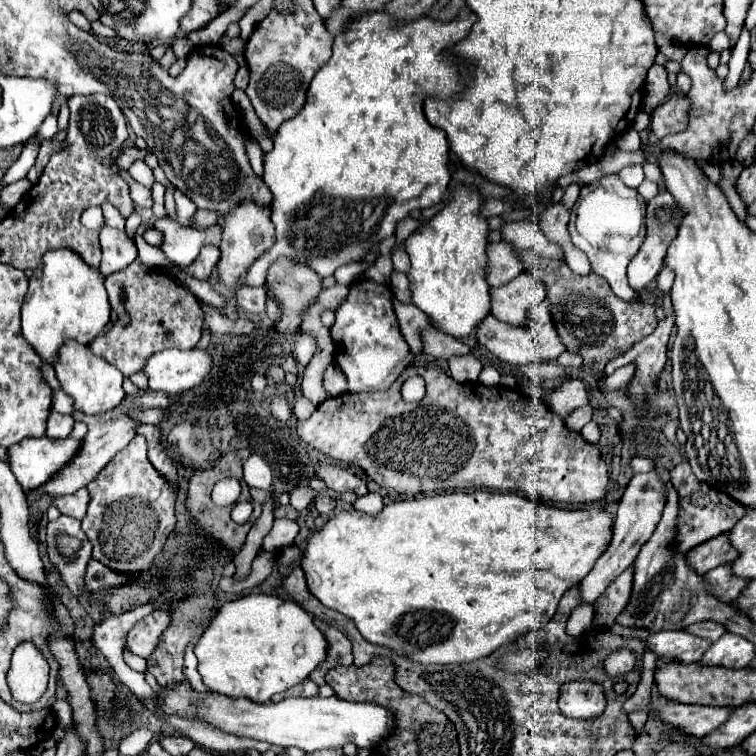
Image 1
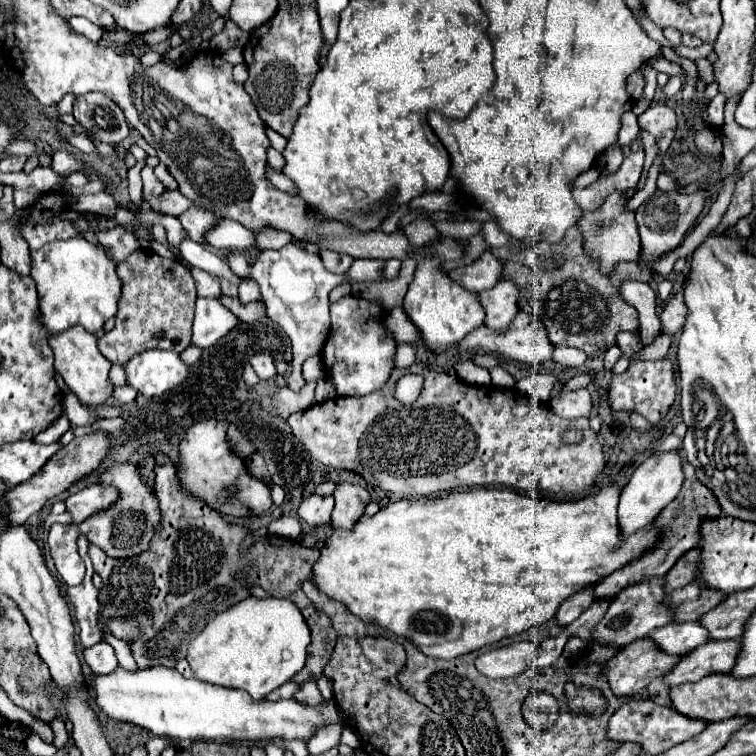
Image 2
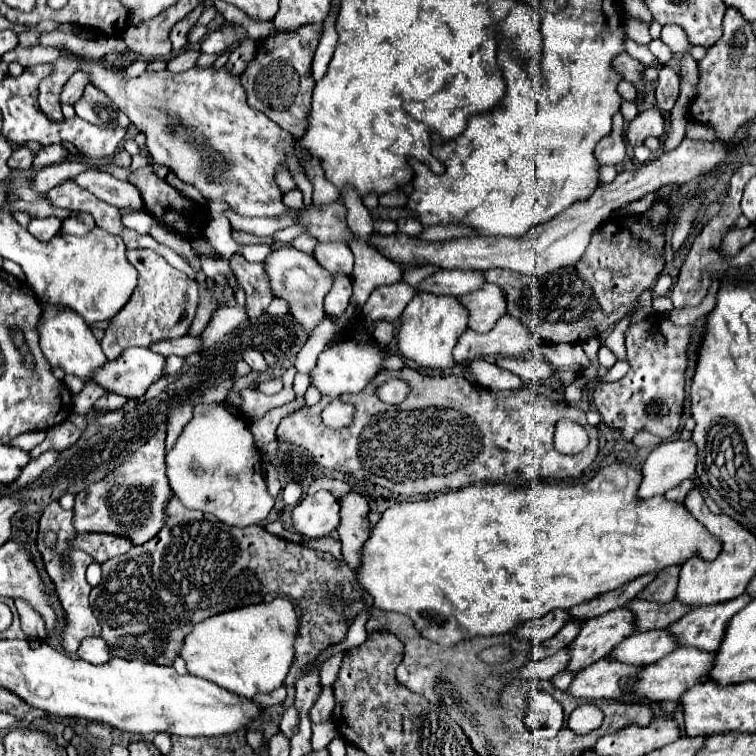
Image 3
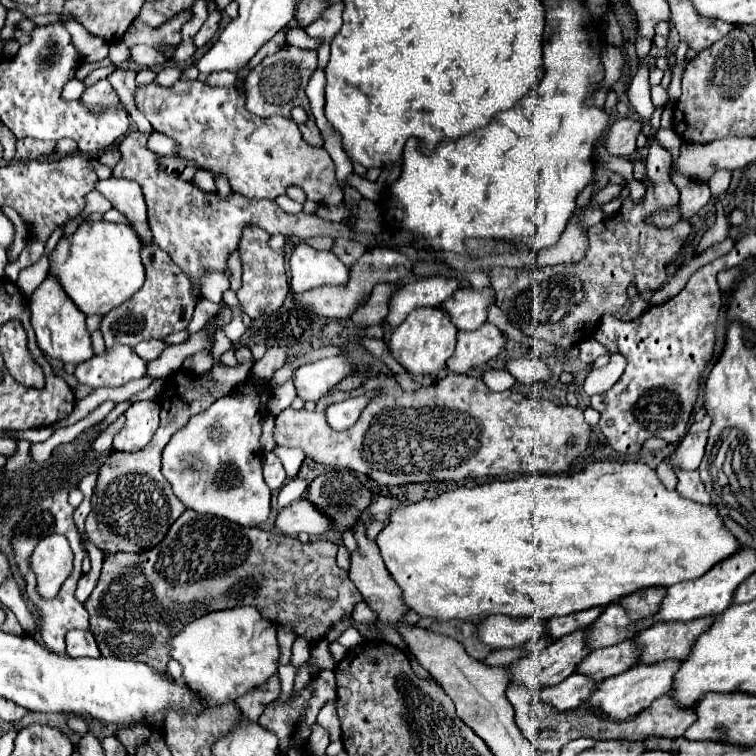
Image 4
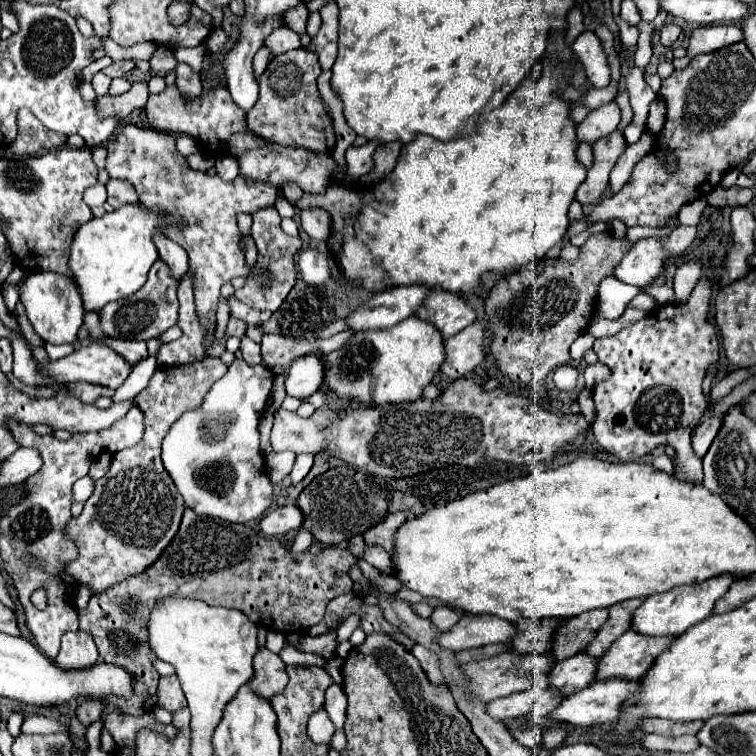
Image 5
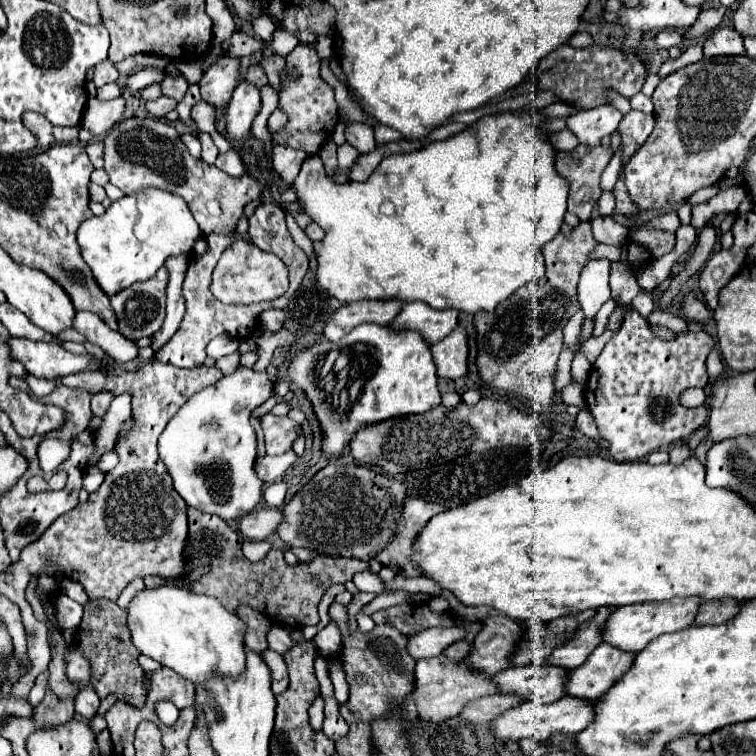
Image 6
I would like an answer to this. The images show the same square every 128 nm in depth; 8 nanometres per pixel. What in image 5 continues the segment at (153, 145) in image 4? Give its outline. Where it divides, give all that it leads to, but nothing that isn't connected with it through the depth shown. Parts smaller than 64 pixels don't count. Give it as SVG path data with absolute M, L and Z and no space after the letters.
M184 134L176 138L176 146L182 156L190 156L194 152L200 152L200 144L196 144L196 140L192 140L190 136L184 136Z

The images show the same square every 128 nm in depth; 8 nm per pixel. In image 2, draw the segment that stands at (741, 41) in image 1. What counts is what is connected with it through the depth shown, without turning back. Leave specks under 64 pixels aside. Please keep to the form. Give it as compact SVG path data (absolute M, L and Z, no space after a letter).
M718 93L708 106L708 127L720 129L724 125L724 105L726 98L724 94Z

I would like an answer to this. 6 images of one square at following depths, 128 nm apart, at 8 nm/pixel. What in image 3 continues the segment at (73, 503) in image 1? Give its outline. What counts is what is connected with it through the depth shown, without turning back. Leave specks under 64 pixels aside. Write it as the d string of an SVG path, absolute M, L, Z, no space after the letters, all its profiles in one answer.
M160 424L156 434L136 452L128 454L116 472L110 472L104 480L76 494L74 526L78 532L108 532L128 536L134 546L152 540L160 532L166 520L166 502L172 498L164 468L164 440L166 424Z

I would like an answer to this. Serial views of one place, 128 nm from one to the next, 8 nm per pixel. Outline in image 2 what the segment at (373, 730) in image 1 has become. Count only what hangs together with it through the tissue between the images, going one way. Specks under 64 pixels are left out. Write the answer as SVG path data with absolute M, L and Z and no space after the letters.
M118 666L110 674L92 674L92 690L96 694L94 702L96 706L114 722L128 722L138 728L148 730L152 736L160 736L166 740L178 738L178 740L272 740L272 738L284 738L284 740L294 740L294 738L304 738L310 740L314 732L330 722L342 722L342 716L334 704L334 700L322 702L320 706L306 706L298 704L296 700L278 700L278 702L268 702L268 700L252 700L248 692L244 690L232 690L216 684L202 682L198 678L184 678L176 668L146 668L146 670L124 670Z

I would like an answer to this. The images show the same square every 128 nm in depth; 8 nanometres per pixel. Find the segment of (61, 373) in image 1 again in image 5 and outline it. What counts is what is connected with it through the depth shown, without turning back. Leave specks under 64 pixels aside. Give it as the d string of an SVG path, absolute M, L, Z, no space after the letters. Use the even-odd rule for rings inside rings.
M98 182L94 186L86 189L84 192L83 200L89 206L103 206L107 200L107 192L105 185ZM32 272L18 282L18 292L20 302L26 308L26 316L42 340L50 344L66 344L78 340L76 334L82 326L84 308L76 284L70 278L56 272Z

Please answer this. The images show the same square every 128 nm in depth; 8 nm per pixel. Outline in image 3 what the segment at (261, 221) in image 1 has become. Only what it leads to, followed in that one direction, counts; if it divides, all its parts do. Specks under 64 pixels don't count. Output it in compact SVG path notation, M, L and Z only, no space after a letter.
M304 232L302 236L298 236L298 238L292 242L292 246L294 246L296 250L308 252L308 254L312 254L312 252L314 252L316 244L318 244L318 240L316 240L314 236L308 236L308 232Z

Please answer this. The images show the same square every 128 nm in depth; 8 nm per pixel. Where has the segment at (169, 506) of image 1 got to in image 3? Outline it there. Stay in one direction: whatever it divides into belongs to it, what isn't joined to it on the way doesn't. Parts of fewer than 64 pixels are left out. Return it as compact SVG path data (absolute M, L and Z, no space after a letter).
M80 534L74 540L76 548L88 552L98 564L106 562L108 558L120 556L132 548L128 538L114 536L114 534Z

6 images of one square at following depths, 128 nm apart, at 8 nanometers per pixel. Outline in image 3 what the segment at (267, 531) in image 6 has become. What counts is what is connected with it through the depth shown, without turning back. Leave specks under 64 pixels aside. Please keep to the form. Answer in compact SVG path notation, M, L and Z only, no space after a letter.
M328 492L306 496L292 510L292 528L308 538L328 536L340 524L340 504Z

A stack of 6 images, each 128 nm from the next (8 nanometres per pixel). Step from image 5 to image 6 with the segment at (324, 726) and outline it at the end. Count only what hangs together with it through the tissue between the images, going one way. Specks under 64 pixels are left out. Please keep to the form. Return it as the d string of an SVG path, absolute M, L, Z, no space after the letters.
M316 696L316 699L308 710L309 723L314 730L320 730L322 728L322 720L324 720L324 702L320 696Z

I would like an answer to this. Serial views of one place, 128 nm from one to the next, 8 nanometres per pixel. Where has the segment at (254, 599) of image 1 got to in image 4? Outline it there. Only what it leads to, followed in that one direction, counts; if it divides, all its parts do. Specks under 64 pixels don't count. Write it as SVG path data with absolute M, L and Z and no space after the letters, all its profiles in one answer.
M252 606L208 612L188 622L176 636L168 638L170 656L180 662L186 686L204 700L206 706L234 702L248 690L264 684L278 668L276 628Z

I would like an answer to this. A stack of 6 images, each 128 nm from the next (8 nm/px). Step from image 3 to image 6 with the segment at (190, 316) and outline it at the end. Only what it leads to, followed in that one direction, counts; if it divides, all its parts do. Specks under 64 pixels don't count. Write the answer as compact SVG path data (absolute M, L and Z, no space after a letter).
M160 268L158 274L152 276L150 280L136 282L120 290L116 296L112 296L112 308L116 312L122 336L138 340L142 336L152 336L154 332L160 330L166 316L166 286L168 286L168 270Z

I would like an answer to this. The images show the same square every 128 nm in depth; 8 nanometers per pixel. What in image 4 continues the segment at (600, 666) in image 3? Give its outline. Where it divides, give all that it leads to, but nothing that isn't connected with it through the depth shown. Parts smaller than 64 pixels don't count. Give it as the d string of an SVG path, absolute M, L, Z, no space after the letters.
M572 674L556 686L542 688L536 694L536 702L548 704L560 712L572 710L572 708L578 708L596 690L596 684L598 682L594 682L582 674Z

